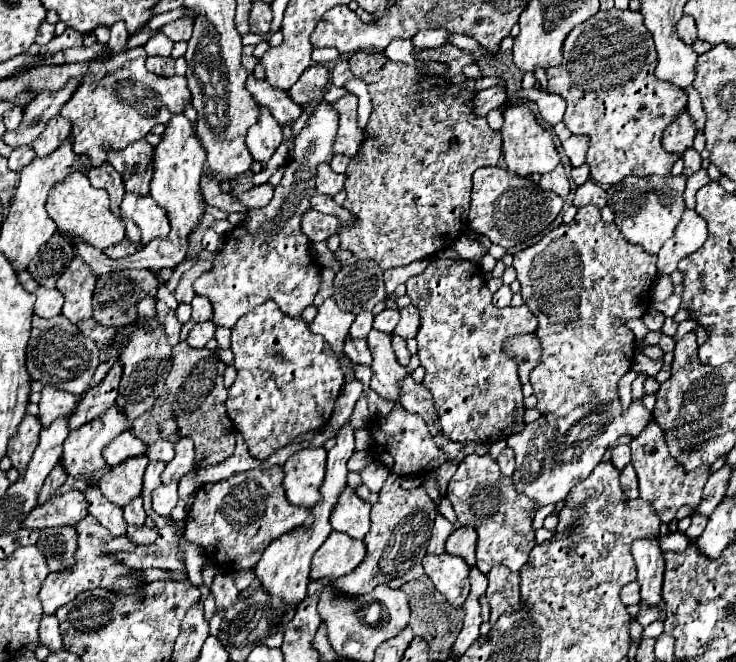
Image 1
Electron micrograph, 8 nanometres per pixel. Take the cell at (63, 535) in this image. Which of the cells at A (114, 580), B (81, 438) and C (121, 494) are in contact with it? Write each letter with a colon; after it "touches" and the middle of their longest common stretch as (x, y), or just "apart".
A: touches (75, 554)
B: apart
C: apart

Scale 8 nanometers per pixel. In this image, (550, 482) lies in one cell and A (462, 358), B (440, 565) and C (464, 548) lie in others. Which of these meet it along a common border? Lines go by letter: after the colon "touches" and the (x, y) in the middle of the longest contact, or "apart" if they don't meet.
A: touches (517, 432)
B: apart
C: apart

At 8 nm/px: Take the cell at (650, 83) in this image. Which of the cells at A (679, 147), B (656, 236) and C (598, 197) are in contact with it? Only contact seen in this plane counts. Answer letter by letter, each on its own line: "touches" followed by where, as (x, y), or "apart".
A: touches (662, 135)
B: touches (637, 175)
C: touches (597, 182)

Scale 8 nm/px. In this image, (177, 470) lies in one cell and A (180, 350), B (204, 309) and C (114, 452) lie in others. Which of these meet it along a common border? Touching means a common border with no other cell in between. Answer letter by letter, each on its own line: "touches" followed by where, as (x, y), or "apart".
A: touches (193, 445)
B: apart
C: apart

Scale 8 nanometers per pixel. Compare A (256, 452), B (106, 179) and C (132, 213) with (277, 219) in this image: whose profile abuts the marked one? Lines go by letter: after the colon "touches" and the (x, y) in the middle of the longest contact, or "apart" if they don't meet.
A: touches (262, 303)
B: apart
C: apart

